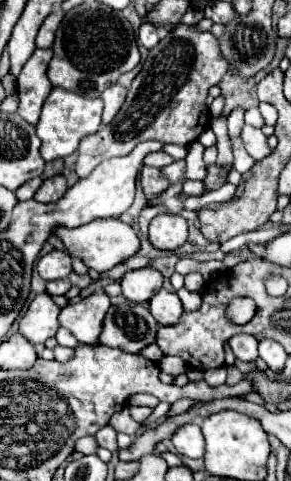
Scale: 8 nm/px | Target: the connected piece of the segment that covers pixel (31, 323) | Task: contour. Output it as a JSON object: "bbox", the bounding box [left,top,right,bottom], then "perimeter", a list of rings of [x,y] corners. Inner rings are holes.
{"bbox":[20,293,60,343],"perimeter":[[[40,293],[30,303],[28,311],[20,319],[20,333],[30,343],[44,343],[46,339],[54,337],[58,331],[58,313],[60,307],[54,303],[52,295]]]}

